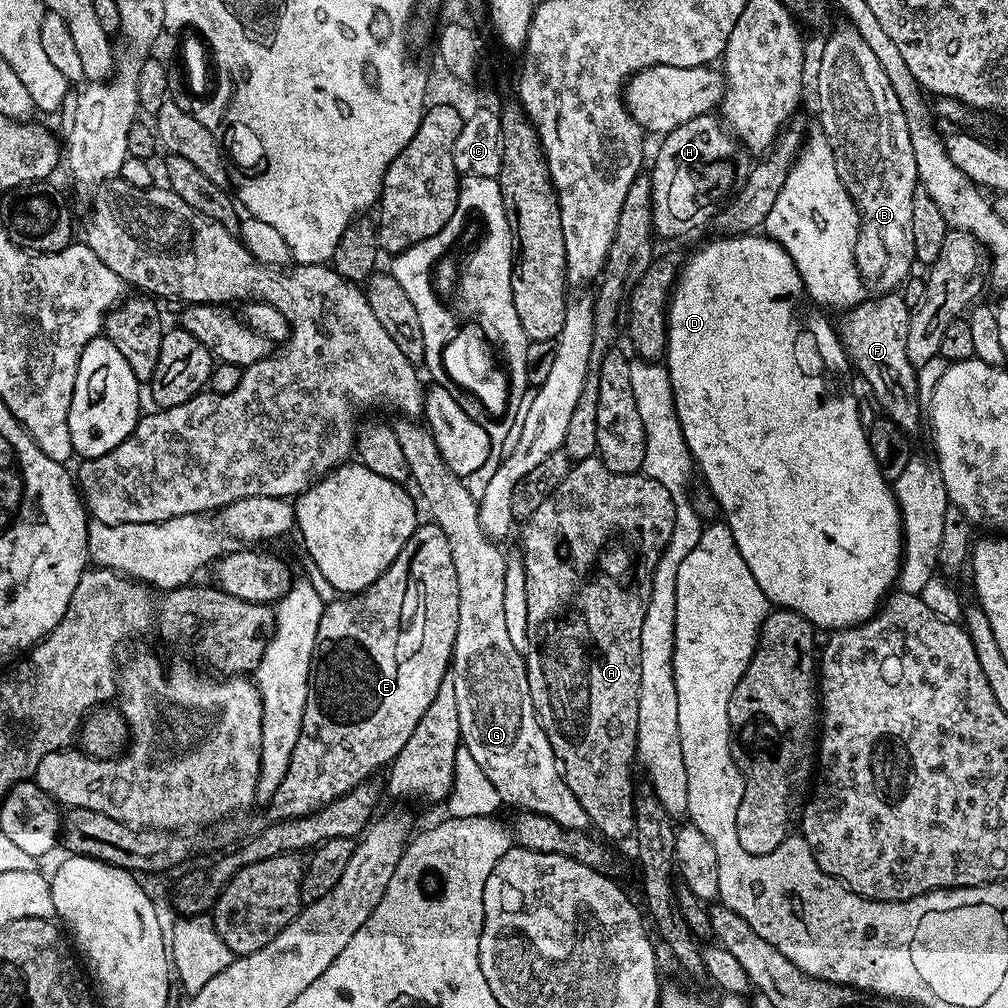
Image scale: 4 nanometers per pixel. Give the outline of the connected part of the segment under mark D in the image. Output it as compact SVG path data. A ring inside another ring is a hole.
M751 234L743 236L733 236L731 238L716 238L712 240L705 248L700 248L692 257L683 265L682 271L679 273L675 282L675 287L671 291L670 299L667 305L668 319L668 347L666 353L666 367L668 377L670 378L670 386L674 390L674 406L676 407L676 417L682 426L682 434L684 441L688 447L688 453L692 455L695 467L700 468L700 472L704 475L707 491L710 493L713 501L717 505L728 511L726 523L728 529L734 534L734 542L738 546L738 550L742 554L742 558L746 558L746 566L750 566L750 574L754 574L754 582L758 582L758 586L762 590L762 594L766 594L766 598L777 609L787 610L789 612L797 612L802 618L806 618L817 629L823 630L839 630L842 628L854 628L858 624L867 624L877 612L880 611L886 597L893 591L894 585L897 583L900 575L900 565L904 554L904 524L900 520L900 504L896 501L896 493L893 485L884 477L882 470L878 466L878 462L874 458L874 454L870 450L870 442L866 429L859 421L859 399L857 394L848 389L848 384L844 381L844 375L850 372L850 361L847 352L844 351L843 344L837 329L827 320L825 313L820 310L812 310L816 312L804 312L810 308L810 301L806 295L806 289L802 278L798 274L798 270L794 266L794 262L790 258L790 254L786 254L786 250L776 240L769 240L764 234Z

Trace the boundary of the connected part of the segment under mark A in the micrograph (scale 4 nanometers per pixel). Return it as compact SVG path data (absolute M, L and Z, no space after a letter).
M591 456L591 457L590 457L590 458L586 458L586 459L585 459L585 460L578 460L578 461L575 461L575 463L573 463L573 466L572 466L572 469L571 469L571 470L570 470L570 471L569 471L569 472L568 472L568 473L567 473L567 474L566 474L566 478L565 478L565 479L564 479L564 481L563 481L563 482L562 482L562 486L558 486L558 490L554 490L554 494L550 494L550 498L546 498L546 502L542 502L542 506L538 506L538 510L534 510L534 514L533 514L533 515L532 515L532 516L531 516L531 518L530 518L530 519L529 519L529 520L527 520L527 522L526 522L526 523L525 523L525 524L524 524L524 525L523 525L523 528L524 528L524 552L523 552L523 551L522 551L522 559L523 559L523 561L524 561L524 569L525 569L525 570L526 570L526 610L527 610L527 611L528 611L528 651L527 651L527 653L526 653L526 656L527 656L527 659L528 659L528 661L527 661L527 664L526 664L526 671L527 671L527 674L528 674L528 685L529 685L529 686L530 686L530 694L531 694L531 695L532 695L532 704L533 704L533 705L534 705L534 706L535 706L535 707L536 707L536 716L537 716L537 717L538 717L538 719L539 719L539 720L540 720L540 724L541 724L541 725L542 725L542 727L544 727L544 733L545 733L545 734L546 734L546 738L547 738L547 739L548 739L548 741L549 741L549 742L550 742L550 746L551 746L551 747L552 747L552 749L553 749L553 750L554 750L554 754L555 754L555 755L556 755L556 763L557 763L557 765L558 765L558 767L559 767L559 769L560 769L560 771L561 771L561 773L562 773L562 775L563 775L563 778L564 778L564 781L565 781L565 782L566 782L566 786L567 786L567 787L568 787L568 789L569 789L569 790L570 790L570 791L571 791L571 792L572 792L572 793L573 793L573 794L574 794L574 798L578 798L578 802L582 802L582 810L586 810L586 814L587 814L587 815L588 815L588 819L589 819L589 821L590 821L590 824L591 824L591 827L592 827L592 828L593 828L593 829L594 829L594 828L595 828L595 827L596 827L596 828L597 828L597 830L598 830L598 831L600 831L600 832L601 832L601 833L600 833L600 832L597 832L597 833L599 833L599 835L600 835L600 836L601 836L601 837L603 837L603 839L604 839L604 840L605 840L605 841L608 841L608 842L613 842L613 841L612 841L612 840L624 840L624 839L626 839L626 838L627 838L627 836L628 836L628 839L629 839L629 837L631 837L631 836L632 836L632 835L633 835L633 833L635 833L635 808L636 808L636 805L635 805L635 803L634 803L634 793L633 793L633 794L632 794L632 764L633 764L633 768L634 768L634 761L635 761L635 760L636 760L636 759L637 759L637 755L636 755L636 731L637 731L637 730L638 730L638 694L639 694L639 693L640 693L640 639L641 639L641 638L642 638L642 622L643 622L643 621L644 621L644 619L645 619L645 618L646 618L646 610L647 610L647 609L648 609L648 603L649 603L649 602L650 602L650 594L651 594L651 593L652 593L652 572L653 572L653 571L654 571L654 570L655 570L655 568L656 568L656 567L657 567L657 566L658 566L658 562L659 562L659 561L660 561L660 555L662 555L662 554L663 554L663 552L664 552L664 551L665 551L665 550L666 550L666 546L667 546L667 545L668 545L668 543L670 543L670 542L671 542L671 540L670 540L670 534L671 534L671 533L672 533L672 531L673 531L673 530L674 530L674 514L675 514L675 513L676 513L676 507L675 507L675 506L674 506L674 502L673 502L673 501L672 501L672 495L671 495L671 494L670 494L670 490L666 490L666 486L662 486L662 485L661 485L661 484L659 484L659 482L658 482L658 481L656 481L656 480L651 480L651 479L650 479L650 477L649 477L649 476L645 476L645 475L643 475L643 474L633 474L633 475L630 475L630 476L627 476L627 475L626 475L626 474L614 474L614 473L613 473L613 472L611 472L611 471L610 471L610 470L609 470L609 468L607 468L607 467L606 467L606 465L604 465L604 464L603 464L603 462L601 462L601 460L599 460L599 458L597 458L597 457L596 457L596 456Z

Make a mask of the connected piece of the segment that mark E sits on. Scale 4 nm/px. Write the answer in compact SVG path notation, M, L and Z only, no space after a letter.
M434 522L421 523L416 533L402 546L398 558L390 562L390 566L381 576L369 586L365 592L345 595L336 598L333 602L325 603L324 613L318 622L316 631L316 645L312 655L312 669L308 675L308 693L306 706L302 710L302 726L298 734L297 745L292 752L287 753L288 773L280 780L280 785L272 792L272 801L268 804L269 821L298 820L301 816L310 816L323 808L324 805L334 802L351 788L365 783L380 767L391 765L392 760L406 746L410 734L414 734L414 726L418 726L418 718L426 714L430 702L434 702L434 694L442 684L442 678L449 675L452 663L452 651L458 634L458 574L454 574L454 554L450 554L450 538L442 534L440 527Z

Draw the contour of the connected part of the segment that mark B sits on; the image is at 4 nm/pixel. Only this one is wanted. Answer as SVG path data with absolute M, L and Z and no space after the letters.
M840 22L840 25L829 34L828 41L825 42L824 49L820 52L820 69L816 72L816 96L820 99L820 120L818 120L818 124L828 136L830 146L834 150L834 162L838 166L838 178L842 182L842 186L846 186L850 198L856 203L857 210L860 211L860 233L856 243L856 268L860 272L860 278L871 291L873 288L873 293L895 293L904 281L913 275L912 266L914 267L917 263L914 252L913 227L911 225L913 219L911 199L914 198L914 190L918 185L914 146L912 145L912 135L908 129L908 119L898 102L898 94L894 94L894 86L890 86L890 78L886 78L886 74L882 70L882 62L878 62L878 58L874 58L874 50L870 50L870 46L866 46L866 38L862 38L862 34L858 34L854 25Z

